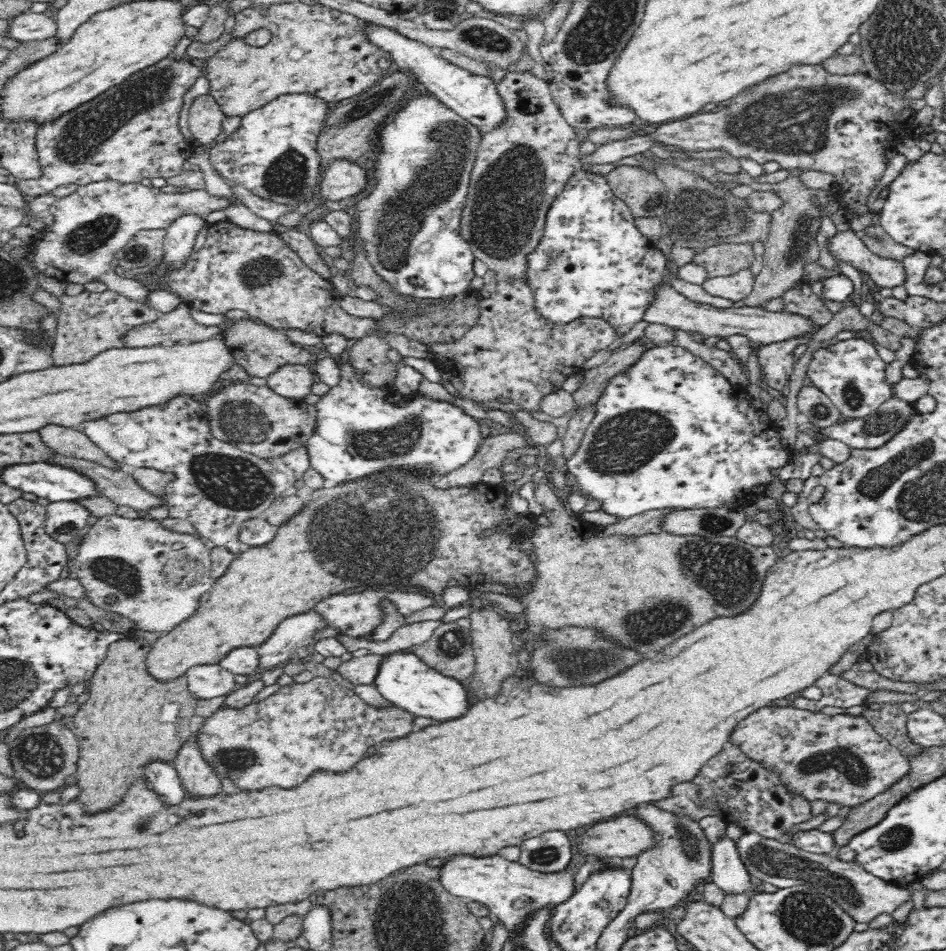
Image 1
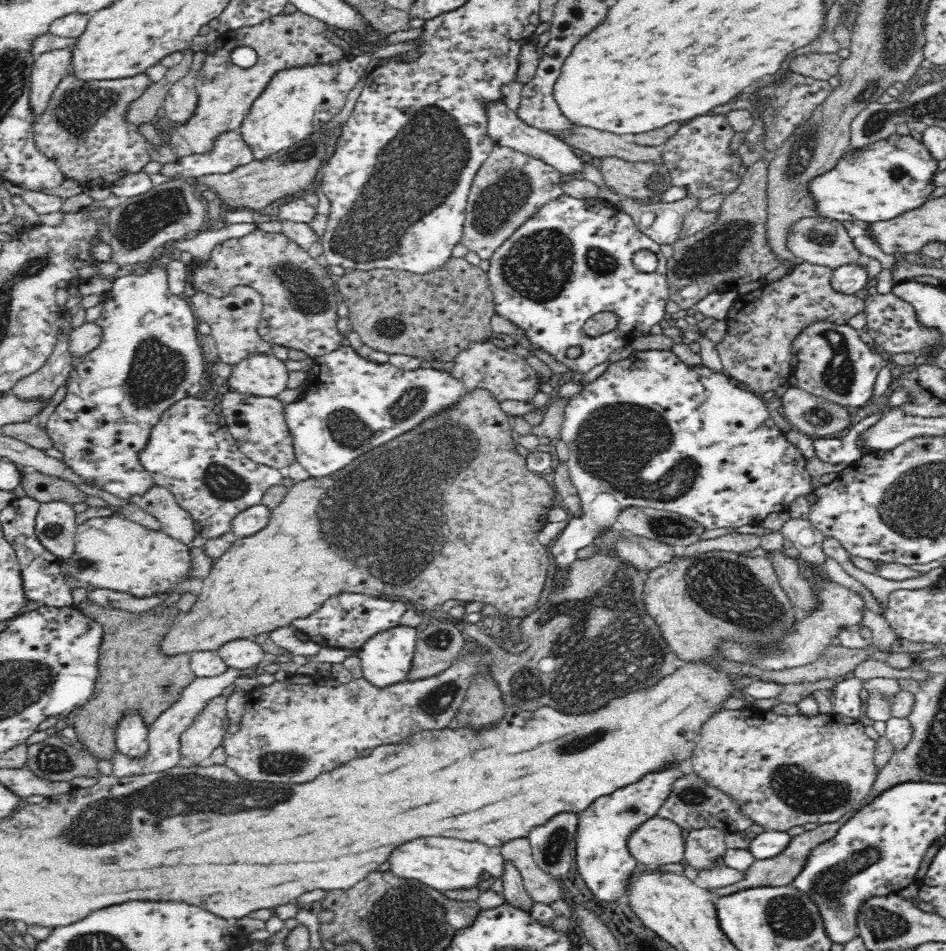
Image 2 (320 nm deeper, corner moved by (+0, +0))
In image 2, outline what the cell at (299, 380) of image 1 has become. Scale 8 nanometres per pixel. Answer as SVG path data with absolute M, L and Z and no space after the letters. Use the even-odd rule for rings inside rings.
M274 355L250 356L246 361L233 366L232 375L228 378L228 386L232 390L261 397L278 397L286 388L289 388L288 384L289 371L285 366L285 361L276 358Z

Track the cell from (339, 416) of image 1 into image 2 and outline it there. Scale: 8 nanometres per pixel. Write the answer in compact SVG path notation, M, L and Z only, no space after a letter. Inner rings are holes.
M343 346L331 354L315 358L314 369L304 386L302 399L287 406L287 423L292 433L295 457L310 477L331 476L364 452L392 442L430 418L455 409L466 393L464 386L439 366L406 371L389 363L370 362L359 356L354 348Z

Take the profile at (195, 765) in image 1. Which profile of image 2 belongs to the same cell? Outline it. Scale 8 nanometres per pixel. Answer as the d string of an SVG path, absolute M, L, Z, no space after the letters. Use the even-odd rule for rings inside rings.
M227 697L212 698L202 714L180 735L180 762L187 766L200 766L209 763L210 756L220 748L230 718L226 711Z

